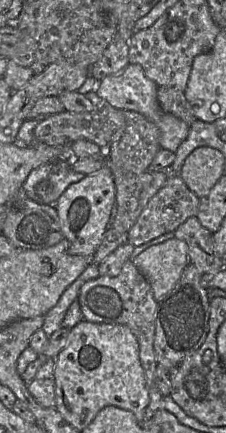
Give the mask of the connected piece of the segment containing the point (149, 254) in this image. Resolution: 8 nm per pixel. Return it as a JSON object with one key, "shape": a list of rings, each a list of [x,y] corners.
{"shape":[[[172,238],[145,249],[133,263],[150,283],[159,303],[175,287],[188,265],[188,246],[185,241]]]}

